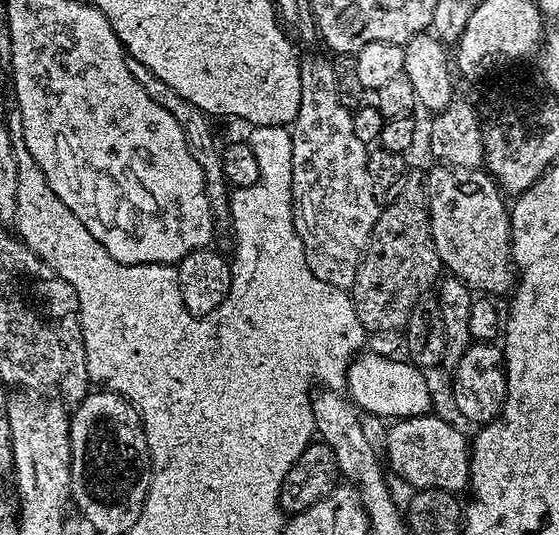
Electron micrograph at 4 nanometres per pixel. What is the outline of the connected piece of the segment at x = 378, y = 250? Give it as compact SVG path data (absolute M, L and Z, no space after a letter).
M409 174L398 197L394 197L394 201L387 204L376 218L350 289L352 304L365 332L403 332L414 307L433 290L441 274L439 271L442 271L442 264L434 249L432 226L428 220L426 179L423 174Z

